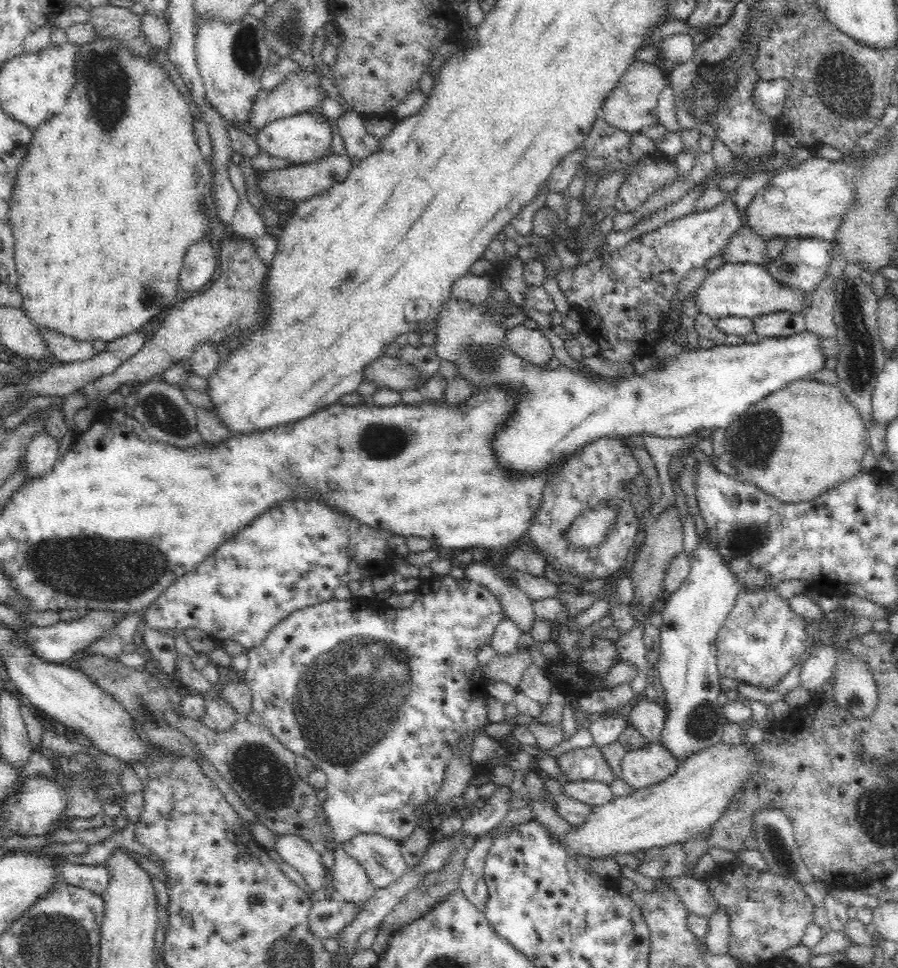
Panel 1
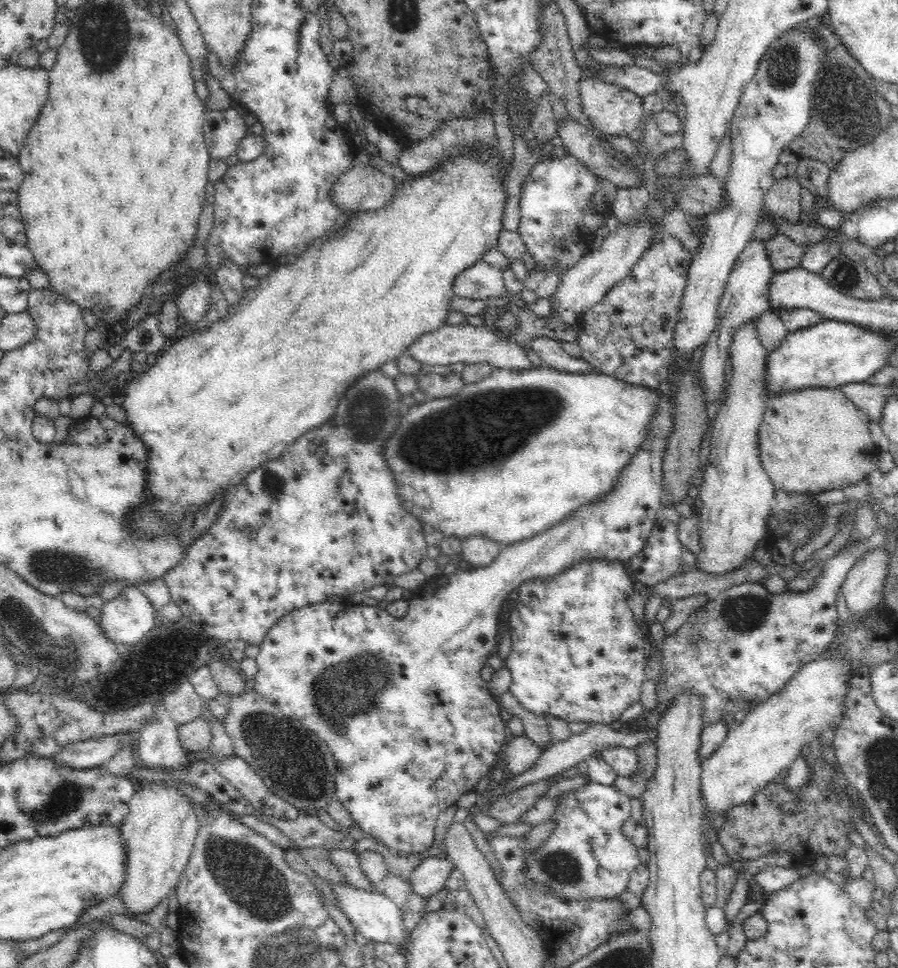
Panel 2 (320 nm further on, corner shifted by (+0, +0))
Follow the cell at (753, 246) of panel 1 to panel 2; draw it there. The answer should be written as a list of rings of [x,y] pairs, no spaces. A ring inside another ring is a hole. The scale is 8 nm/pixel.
[[[778,234],[768,240],[767,253],[776,271],[787,271],[801,266],[801,260],[808,246],[797,244],[785,236]]]

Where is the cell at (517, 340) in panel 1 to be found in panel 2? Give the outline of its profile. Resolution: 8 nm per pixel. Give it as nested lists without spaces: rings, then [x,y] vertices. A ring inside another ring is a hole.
[[[444,324],[434,332],[420,334],[416,340],[402,350],[402,356],[408,356],[423,364],[434,366],[446,366],[465,362],[476,364],[476,362],[489,362],[495,368],[514,368],[514,370],[529,370],[534,365],[526,357],[526,351],[516,344],[513,338],[501,334],[497,329],[488,329],[483,325],[448,325]]]

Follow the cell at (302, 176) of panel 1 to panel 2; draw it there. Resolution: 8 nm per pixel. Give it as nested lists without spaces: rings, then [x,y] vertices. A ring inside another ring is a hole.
[[[357,165],[334,183],[331,197],[344,212],[375,211],[392,202],[398,187],[376,167]]]

